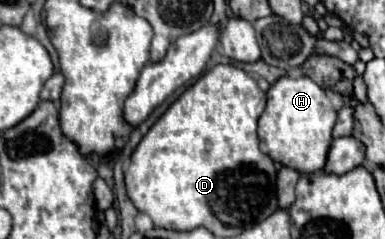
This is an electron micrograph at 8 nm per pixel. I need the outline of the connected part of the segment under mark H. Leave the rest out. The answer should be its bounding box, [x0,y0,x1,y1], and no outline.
[259,76,335,172]

